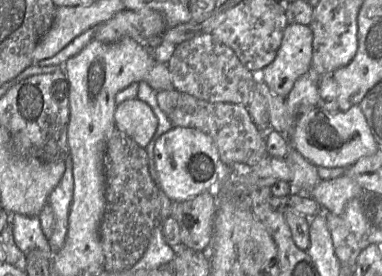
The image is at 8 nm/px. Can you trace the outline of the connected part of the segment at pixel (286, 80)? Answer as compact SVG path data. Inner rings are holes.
M309 25L286 26L275 59L257 74L274 94L287 98L294 83L311 69L312 42Z

